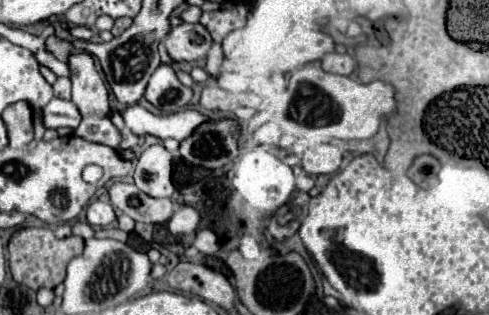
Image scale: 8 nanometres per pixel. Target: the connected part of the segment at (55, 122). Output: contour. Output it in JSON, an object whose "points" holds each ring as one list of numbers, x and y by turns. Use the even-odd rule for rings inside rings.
{"points":[[52,98,44,108,44,126,46,128,76,128,80,124,80,112,72,100]]}

